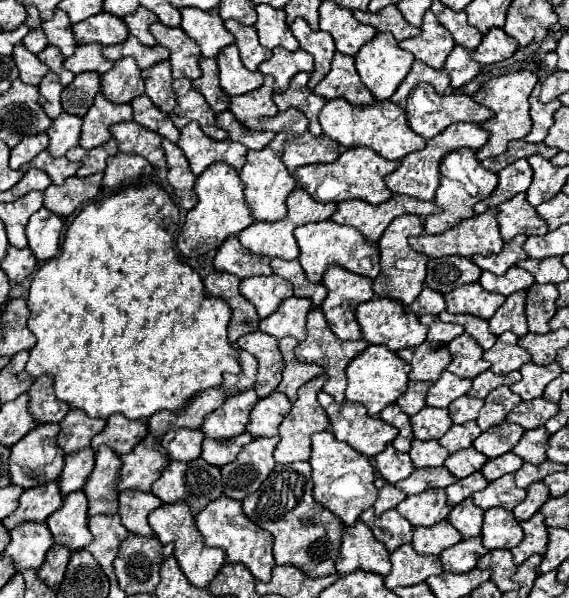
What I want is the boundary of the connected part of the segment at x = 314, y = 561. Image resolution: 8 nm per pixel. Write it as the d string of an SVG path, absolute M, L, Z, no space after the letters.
M310 463L276 465L260 489L246 497L242 505L244 513L274 537L276 565L298 567L308 577L326 577L336 573L334 563L338 559L344 529L336 515L314 501Z

